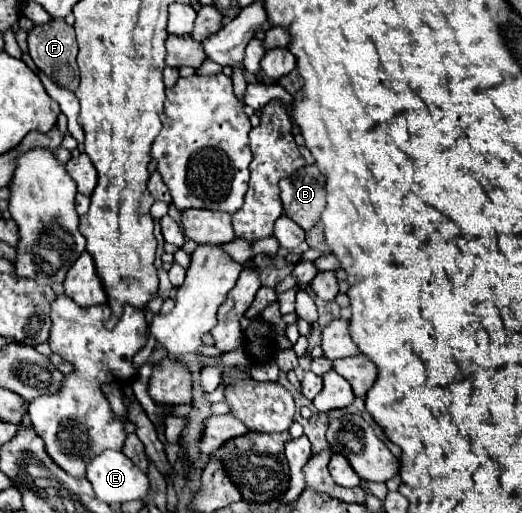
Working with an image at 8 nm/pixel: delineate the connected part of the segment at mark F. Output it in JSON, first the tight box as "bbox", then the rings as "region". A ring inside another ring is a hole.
{"bbox":[28,18,78,92],"region":[[[62,18],[34,26],[28,32],[28,52],[34,64],[58,86],[64,86],[72,92],[78,88],[76,34],[74,28]]]}

